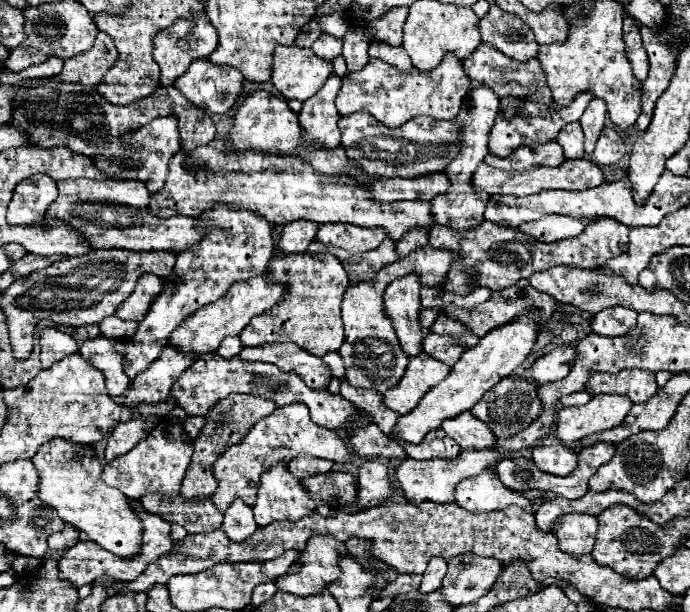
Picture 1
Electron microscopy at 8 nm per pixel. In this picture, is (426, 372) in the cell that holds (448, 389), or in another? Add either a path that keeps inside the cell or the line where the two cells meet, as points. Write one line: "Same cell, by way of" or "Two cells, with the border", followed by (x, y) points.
Two cells, with the border (399, 415), (406, 415), (406, 413), (413, 411), (418, 406), (418, 401), (432, 387), (435, 387), (440, 381), (448, 377), (451, 368)

